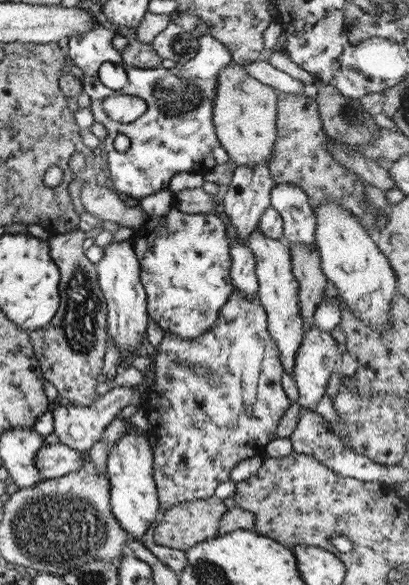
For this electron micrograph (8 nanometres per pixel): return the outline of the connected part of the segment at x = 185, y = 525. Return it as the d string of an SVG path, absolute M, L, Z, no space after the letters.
M212 495L209 498L194 499L176 503L165 509L158 522L151 525L151 537L159 546L189 553L190 549L201 541L213 538L218 533L218 520L228 510L221 499Z

